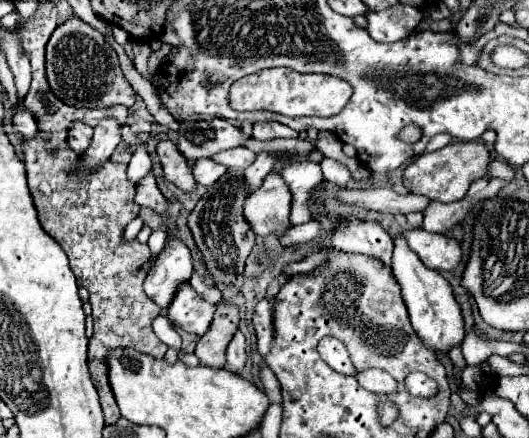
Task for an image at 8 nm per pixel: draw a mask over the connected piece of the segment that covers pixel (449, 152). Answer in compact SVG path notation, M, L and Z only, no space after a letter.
M451 142L441 150L435 152L425 152L421 154L415 162L411 162L405 170L403 170L403 186L411 192L411 194L423 194L431 200L439 200L439 202L457 202L461 200L469 186L483 178L489 172L489 162L491 162L491 154L487 150L485 144L481 142Z

